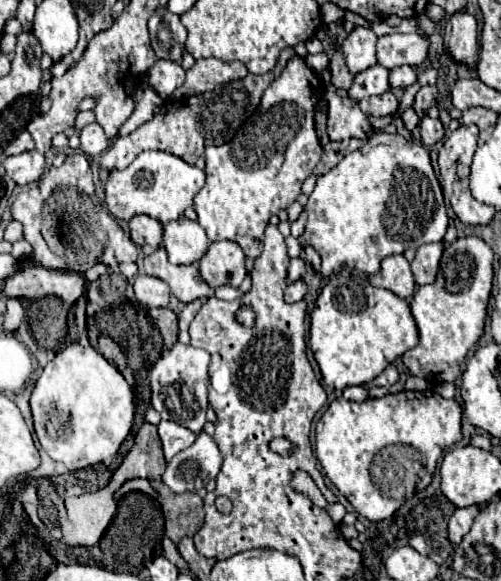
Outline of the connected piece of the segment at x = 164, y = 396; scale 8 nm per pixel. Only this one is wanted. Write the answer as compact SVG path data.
M175 343L169 351L165 351L151 369L151 405L159 411L159 415L167 421L175 421L195 433L201 433L205 425L207 411L207 389L209 389L209 353L205 349L197 349L193 345Z

